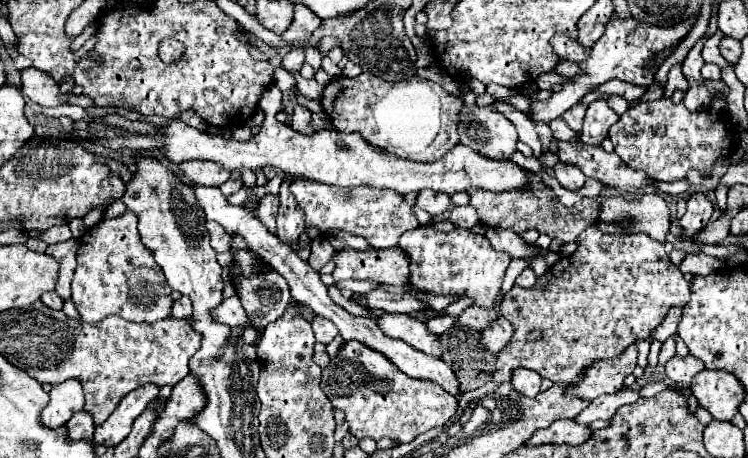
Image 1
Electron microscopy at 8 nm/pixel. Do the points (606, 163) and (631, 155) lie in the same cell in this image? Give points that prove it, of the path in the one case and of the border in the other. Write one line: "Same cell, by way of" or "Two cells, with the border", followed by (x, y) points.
Two cells, with the border (615, 151), (617, 156), (629, 168), (645, 173), (652, 179)

